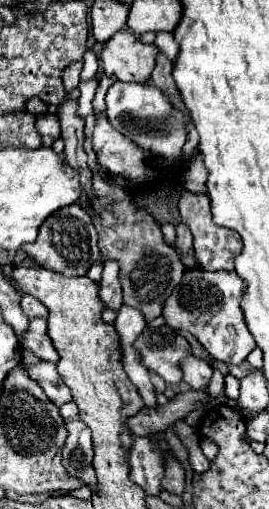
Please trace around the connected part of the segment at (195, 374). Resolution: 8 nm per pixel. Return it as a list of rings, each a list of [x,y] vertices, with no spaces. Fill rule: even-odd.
[[[186,357],[184,363],[180,365],[180,369],[182,369],[182,375],[186,375],[184,379],[192,389],[208,387],[208,381],[212,377],[212,367],[206,361],[196,359],[196,357]]]

